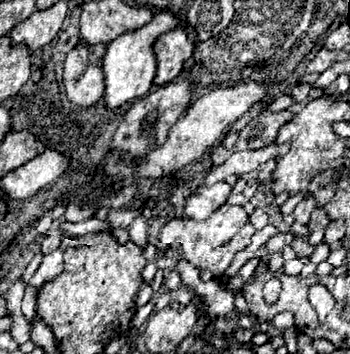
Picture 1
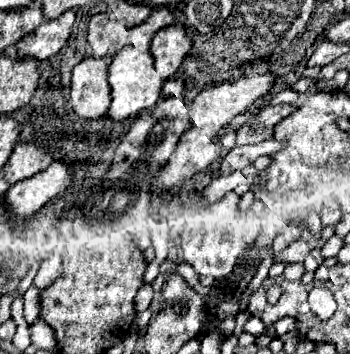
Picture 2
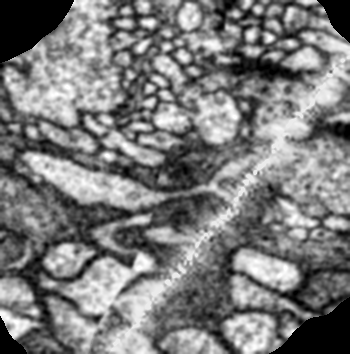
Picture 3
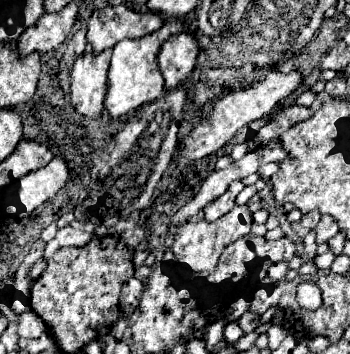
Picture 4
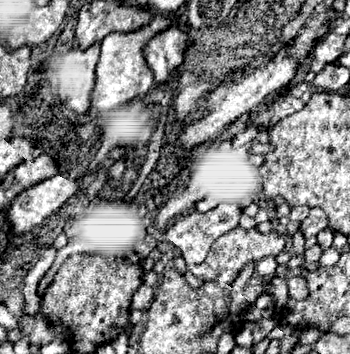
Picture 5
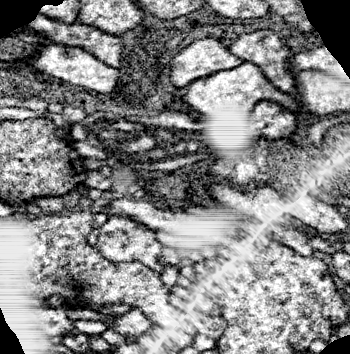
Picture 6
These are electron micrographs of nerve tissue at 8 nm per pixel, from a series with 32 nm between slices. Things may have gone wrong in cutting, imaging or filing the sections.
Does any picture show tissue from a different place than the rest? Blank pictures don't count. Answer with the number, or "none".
none

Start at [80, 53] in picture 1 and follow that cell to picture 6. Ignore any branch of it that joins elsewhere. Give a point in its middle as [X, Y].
[206, 55]

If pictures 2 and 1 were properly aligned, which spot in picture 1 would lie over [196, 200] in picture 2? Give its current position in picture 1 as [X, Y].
[187, 187]

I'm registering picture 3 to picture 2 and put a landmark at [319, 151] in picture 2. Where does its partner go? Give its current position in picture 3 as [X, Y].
[62, 77]

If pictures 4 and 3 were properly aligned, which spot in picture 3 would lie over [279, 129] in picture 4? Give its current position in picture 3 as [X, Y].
[69, 135]

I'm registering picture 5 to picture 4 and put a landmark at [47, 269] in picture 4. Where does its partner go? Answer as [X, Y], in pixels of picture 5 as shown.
[57, 276]

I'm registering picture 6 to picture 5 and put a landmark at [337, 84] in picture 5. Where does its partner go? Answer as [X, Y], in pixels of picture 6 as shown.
[343, 273]

